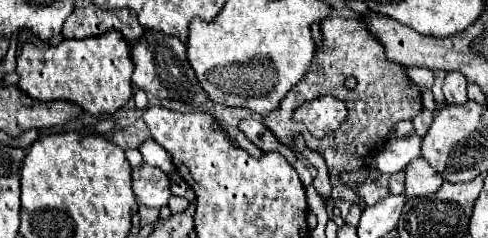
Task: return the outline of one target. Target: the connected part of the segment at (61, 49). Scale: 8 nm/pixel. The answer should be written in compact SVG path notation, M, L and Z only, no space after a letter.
M21 29L17 37L17 73L21 77L17 87L29 97L39 101L71 101L91 115L115 113L131 99L131 47L117 31L49 45L35 37L33 31Z

